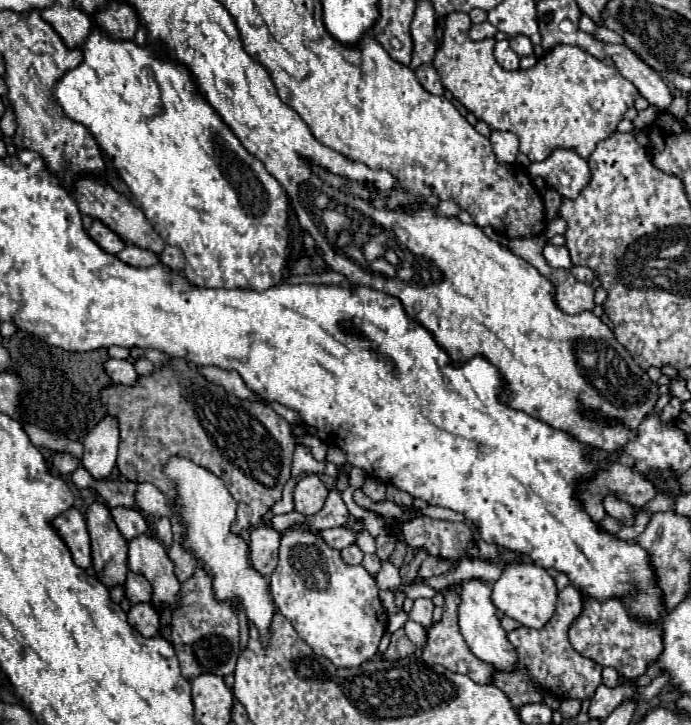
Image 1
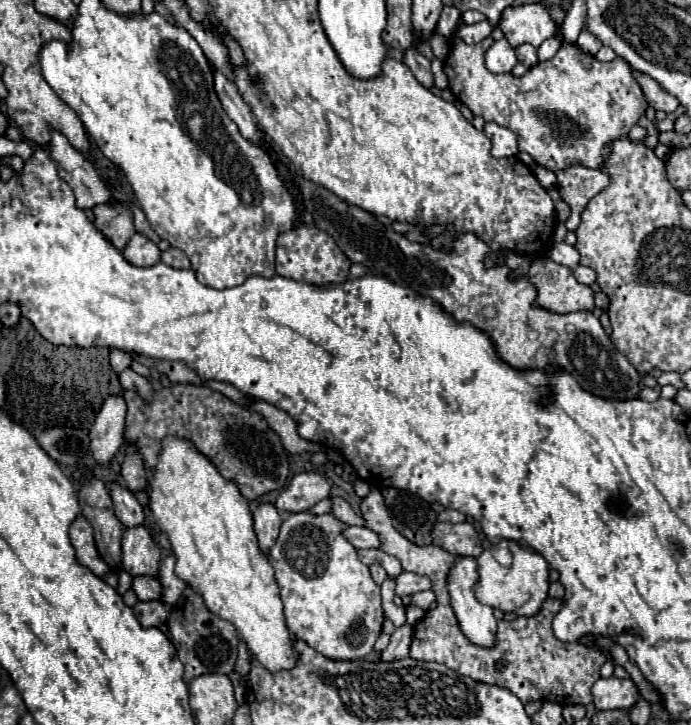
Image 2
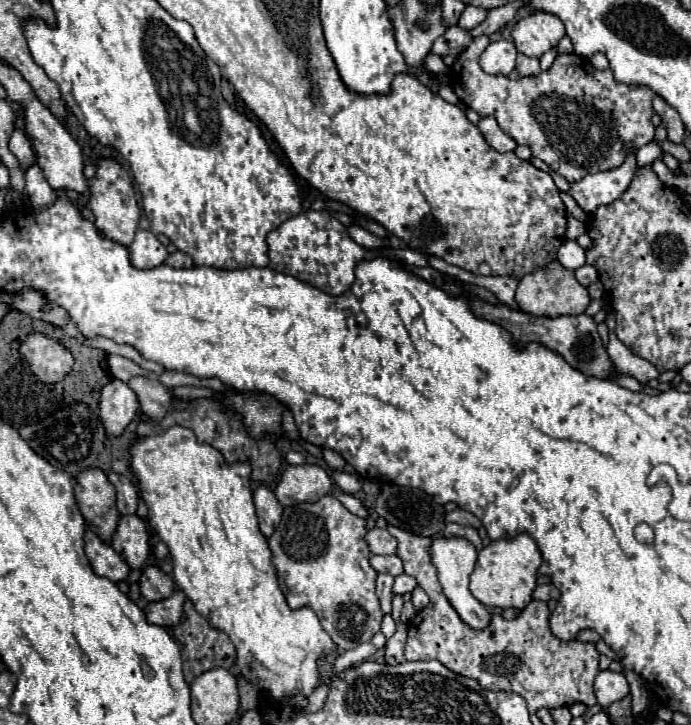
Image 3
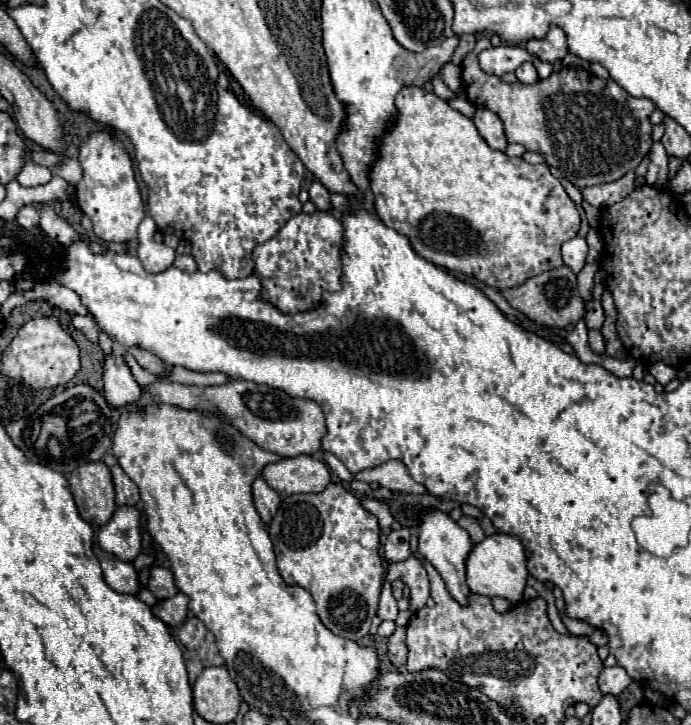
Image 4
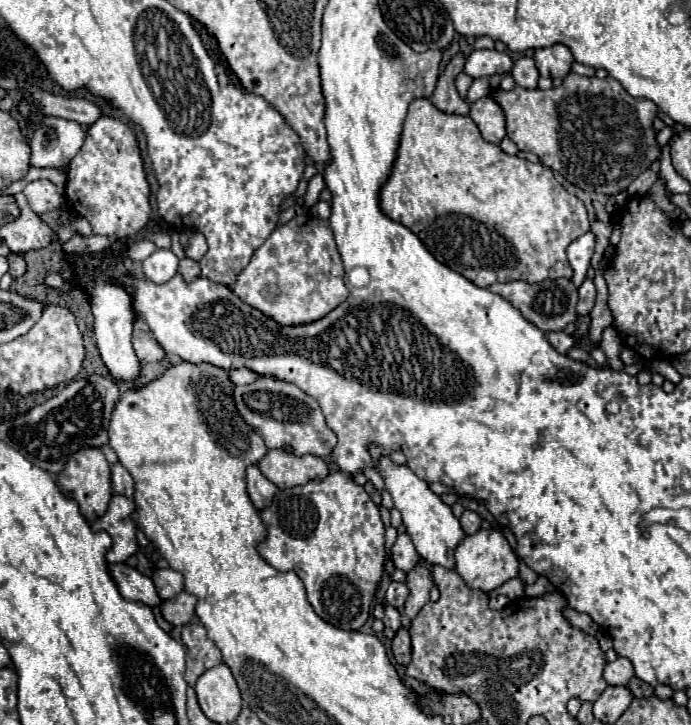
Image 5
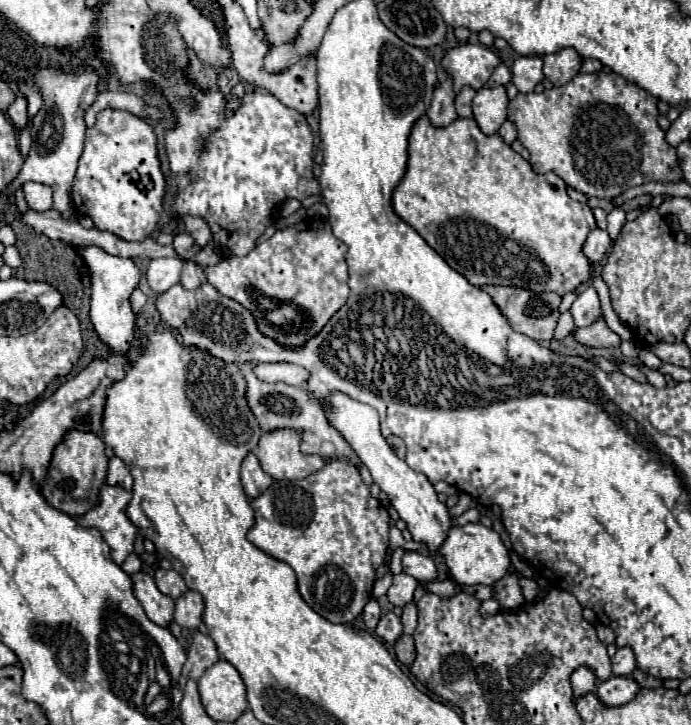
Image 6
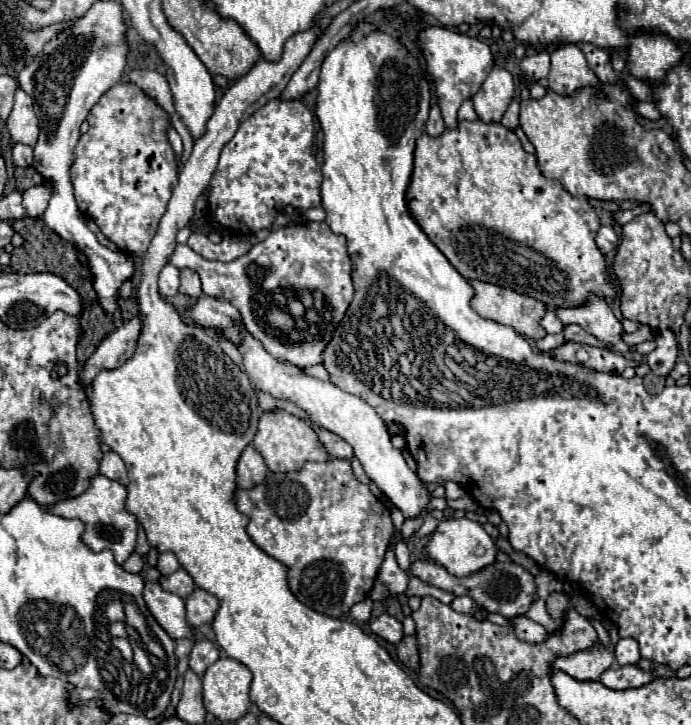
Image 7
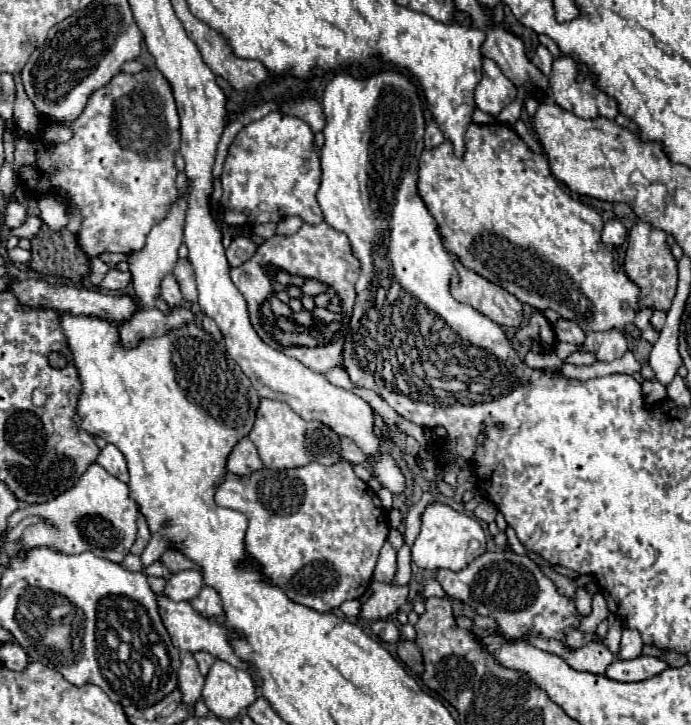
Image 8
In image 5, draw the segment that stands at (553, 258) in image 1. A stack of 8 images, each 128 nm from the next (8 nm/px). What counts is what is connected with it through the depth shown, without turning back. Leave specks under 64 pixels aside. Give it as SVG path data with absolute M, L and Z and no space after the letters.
M586 232L584 236L576 238L576 240L568 246L568 250L566 250L568 262L570 262L572 270L574 270L572 282L574 282L576 286L580 286L582 280L586 278L586 270L588 270L588 266L590 266L590 258L592 258L592 252L594 252L594 244L596 244L594 234L592 234L592 232Z

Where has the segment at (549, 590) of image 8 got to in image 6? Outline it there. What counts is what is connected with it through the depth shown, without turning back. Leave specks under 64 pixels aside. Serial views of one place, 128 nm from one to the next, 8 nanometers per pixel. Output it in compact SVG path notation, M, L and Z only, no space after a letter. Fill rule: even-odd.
M406 552L402 556L402 568L406 574L410 574L416 580L434 580L438 576L432 558L420 552ZM508 574L506 578L502 578L500 582L494 584L494 598L500 600L500 606L502 610L516 610L518 606L524 604L524 596L520 592L520 586L518 586L518 576L516 574Z

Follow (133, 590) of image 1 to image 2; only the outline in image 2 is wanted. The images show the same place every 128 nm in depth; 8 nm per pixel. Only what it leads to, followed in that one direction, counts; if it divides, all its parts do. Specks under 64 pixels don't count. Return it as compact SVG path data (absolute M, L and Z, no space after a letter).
M134 576L132 590L136 592L138 600L160 600L160 596L162 596L160 582L150 576Z

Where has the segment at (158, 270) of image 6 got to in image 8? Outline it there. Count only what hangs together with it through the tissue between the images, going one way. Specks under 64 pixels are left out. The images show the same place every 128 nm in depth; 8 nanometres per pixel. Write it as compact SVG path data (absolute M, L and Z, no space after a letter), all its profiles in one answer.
M168 274L164 280L162 280L162 286L160 286L160 298L164 302L168 302L172 308L180 304L182 300L182 292L178 288L178 282L174 278L174 274Z

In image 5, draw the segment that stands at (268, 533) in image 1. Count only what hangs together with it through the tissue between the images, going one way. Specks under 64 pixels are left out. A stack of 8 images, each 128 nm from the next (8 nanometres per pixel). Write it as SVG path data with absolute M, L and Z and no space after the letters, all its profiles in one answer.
M250 466L246 470L246 474L248 474L246 480L248 480L248 494L250 494L252 504L258 510L266 510L272 504L272 498L276 494L276 486L266 476L262 476L262 472L256 466Z

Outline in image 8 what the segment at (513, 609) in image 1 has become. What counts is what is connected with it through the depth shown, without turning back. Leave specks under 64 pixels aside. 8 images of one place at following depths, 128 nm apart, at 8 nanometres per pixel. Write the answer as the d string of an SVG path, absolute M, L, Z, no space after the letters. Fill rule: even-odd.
M436 502L436 504L430 504L422 514L422 530L412 546L412 562L424 570L440 570L440 568L462 570L484 550L486 550L486 536L478 520L466 514L460 514L442 502ZM472 540L480 542L480 548L476 550L476 554L470 554L468 550Z

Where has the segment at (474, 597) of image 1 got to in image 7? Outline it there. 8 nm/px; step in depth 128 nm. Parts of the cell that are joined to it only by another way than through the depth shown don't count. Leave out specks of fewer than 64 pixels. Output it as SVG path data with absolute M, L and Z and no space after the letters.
M240 324L240 330L244 332L244 340L238 346L238 350L244 356L244 370L250 376L252 386L256 390L262 390L276 398L286 398L286 400L298 404L300 408L304 408L308 412L308 416L314 424L344 438L354 448L354 456L364 466L364 472L368 474L368 478L386 494L386 498L404 514L404 518L418 518L422 512L428 512L428 504L430 504L432 496L430 496L426 484L406 464L402 452L392 446L386 424L382 422L382 418L376 414L376 410L368 402L364 402L362 398L358 398L354 394L340 390L338 386L330 384L330 382L322 382L322 380L316 380L316 378L304 374L300 368L292 366L290 362L278 362L274 356L270 356L262 348L262 344L258 340L254 340L246 332L246 328L242 324Z

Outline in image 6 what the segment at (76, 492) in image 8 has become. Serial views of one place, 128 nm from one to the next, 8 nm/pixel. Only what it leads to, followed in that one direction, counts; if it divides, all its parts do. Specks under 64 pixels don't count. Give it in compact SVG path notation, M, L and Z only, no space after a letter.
M102 486L100 504L80 518L84 526L98 528L112 548L112 560L122 564L126 556L134 550L136 526L126 516L126 506L132 494L120 486Z

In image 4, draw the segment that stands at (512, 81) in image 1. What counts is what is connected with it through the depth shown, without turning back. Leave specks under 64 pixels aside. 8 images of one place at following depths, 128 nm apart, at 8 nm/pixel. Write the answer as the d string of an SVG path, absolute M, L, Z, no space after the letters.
M480 36L476 42L476 48L466 54L462 60L462 80L466 86L466 98L476 108L490 108L496 112L504 124L504 132L508 142L518 142L526 146L530 152L538 152L546 158L546 162L554 168L560 168L560 174L570 180L578 188L596 186L602 182L618 180L628 170L634 170L640 160L650 152L652 146L652 124L650 114L656 110L654 102L650 98L632 98L624 90L624 106L622 106L622 88L612 80L600 80L588 70L582 68L562 68L558 72L552 72L550 78L538 80L534 84L522 84L522 82L502 82L498 76L488 76L478 66L478 52L484 48L490 48L490 40L486 36Z

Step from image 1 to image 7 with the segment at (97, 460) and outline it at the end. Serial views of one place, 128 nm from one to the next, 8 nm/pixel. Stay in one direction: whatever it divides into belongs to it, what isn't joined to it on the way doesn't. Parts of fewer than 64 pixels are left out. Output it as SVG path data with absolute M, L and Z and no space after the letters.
M96 2L80 20L74 22L70 30L50 40L40 56L36 56L18 78L20 88L34 98L34 112L40 120L40 136L34 146L32 166L52 188L52 198L42 218L50 230L72 242L88 256L90 270L94 274L94 290L106 316L114 316L118 310L120 286L132 278L134 260L122 250L114 252L102 246L88 230L84 224L84 214L78 210L74 200L70 168L76 158L74 148L80 140L80 124L86 120L100 96L120 82L128 54L124 32L126 24L122 18L122 6L118 2Z

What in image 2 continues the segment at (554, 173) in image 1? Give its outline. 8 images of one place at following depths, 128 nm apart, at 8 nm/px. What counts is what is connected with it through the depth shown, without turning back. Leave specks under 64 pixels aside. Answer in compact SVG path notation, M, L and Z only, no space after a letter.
M568 166L564 170L556 170L556 188L562 200L572 208L570 218L566 220L566 230L576 230L580 222L580 212L584 210L586 202L596 196L602 188L608 186L608 176L600 170L592 170L586 166Z

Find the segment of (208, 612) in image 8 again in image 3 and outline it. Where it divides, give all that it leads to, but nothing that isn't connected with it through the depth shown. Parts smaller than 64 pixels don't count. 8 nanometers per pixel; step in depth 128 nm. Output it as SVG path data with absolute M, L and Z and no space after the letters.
M176 590L170 598L166 600L158 600L158 602L150 602L144 608L146 620L150 624L158 624L158 626L174 626L178 624L180 616L182 616L182 604L184 604L184 592Z

